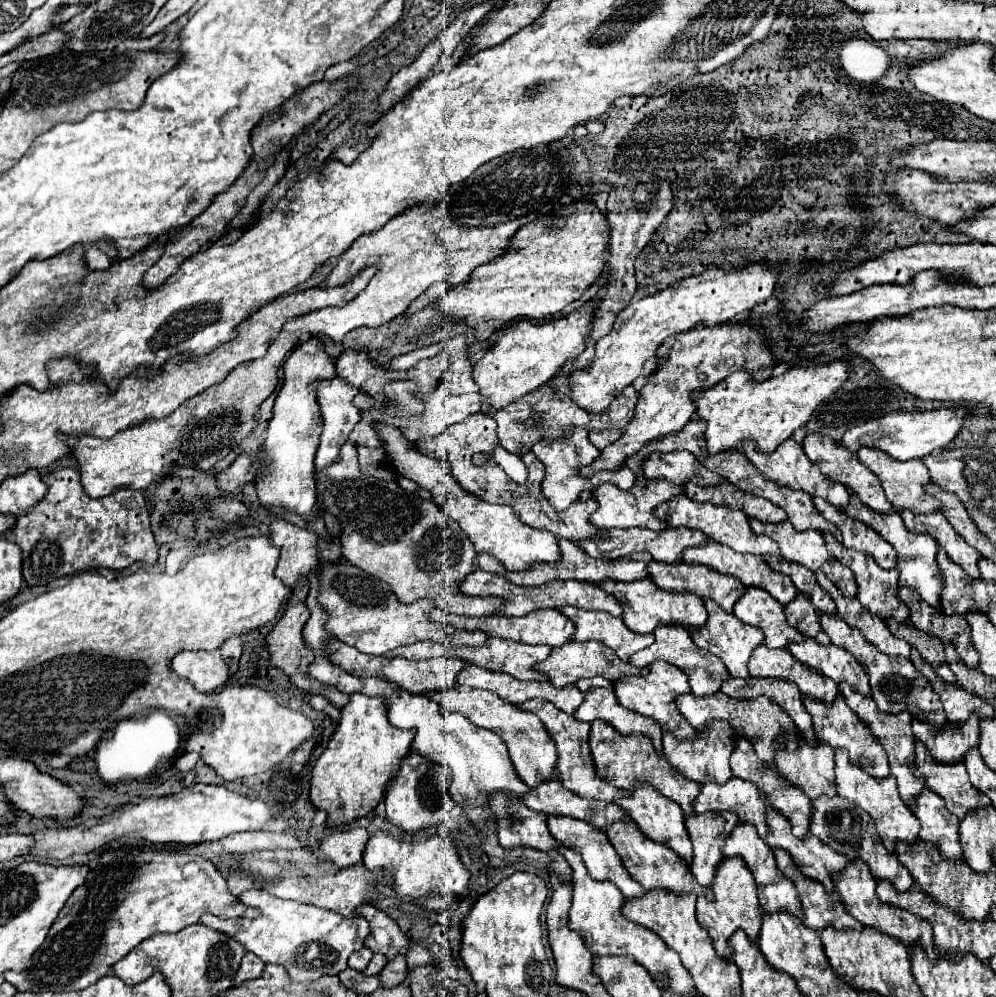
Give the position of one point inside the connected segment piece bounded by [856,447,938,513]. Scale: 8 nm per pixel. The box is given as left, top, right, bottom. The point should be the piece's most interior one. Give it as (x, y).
(903, 482)

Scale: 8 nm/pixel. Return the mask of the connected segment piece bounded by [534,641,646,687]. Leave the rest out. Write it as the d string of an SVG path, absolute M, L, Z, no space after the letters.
M568 641L562 647L554 647L552 653L548 655L548 659L540 661L534 665L536 671L540 671L542 675L548 677L548 681L554 687L564 687L564 685L574 685L580 677L606 677L610 681L618 681L622 677L630 677L630 675L646 675L646 669L638 669L626 661L620 661L614 651L610 651L608 647L602 647L602 643L578 643L578 641Z

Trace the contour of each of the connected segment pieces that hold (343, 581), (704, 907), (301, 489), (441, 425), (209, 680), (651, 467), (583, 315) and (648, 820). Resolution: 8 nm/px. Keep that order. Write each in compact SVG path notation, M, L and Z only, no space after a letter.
M338 561L338 563L322 563L318 565L318 603L324 607L328 619L324 623L324 629L336 639L356 647L362 653L368 655L384 655L386 651L392 651L402 645L412 645L418 641L448 641L450 647L478 647L486 643L486 635L482 631L462 631L454 629L450 625L440 625L434 621L428 621L428 613L434 609L434 603L428 599L414 601L410 605L400 603L390 587L382 583L380 579L366 575L362 569Z
M724 857L718 863L716 875L712 881L712 891L714 891L714 901L708 901L706 897L698 897L696 919L714 939L714 949L718 949L718 955L726 959L726 941L734 931L738 929L746 931L750 941L756 943L760 923L762 923L762 911L760 911L760 903L756 897L754 877L750 875L750 869L740 857Z
M320 339L302 341L288 361L284 363L284 385L276 397L274 419L268 423L264 453L272 459L266 467L270 473L264 479L256 481L256 493L260 505L274 507L280 505L288 511L302 515L306 521L312 519L312 507L316 505L316 489L314 489L314 455L322 433L322 415L310 383L318 379L334 379L336 365L332 357L324 351L324 343Z
M442 376L436 387L430 387L432 392L426 407L426 413L420 417L402 417L396 419L396 425L404 429L404 435L410 443L416 443L422 437L440 435L448 425L460 423L466 415L480 411L480 395L478 393L462 393L452 395L444 383Z
M182 651L172 659L172 669L202 693L212 693L228 681L228 667L220 651Z
M672 451L672 453L650 453L642 461L644 479L664 477L674 485L684 485L686 481L694 481L696 477L696 457L688 451Z
M596 301L586 303L566 317L552 319L544 325L520 321L514 327L506 329L500 335L498 343L474 365L474 379L480 387L480 395L488 397L494 409L504 409L512 401L550 381L568 359L574 359L584 351L592 329L594 309Z
M636 783L634 789L628 791L628 795L630 797L616 799L614 803L618 803L622 809L628 811L630 819L640 827L640 831L646 837L650 837L652 841L668 845L672 851L676 851L678 855L682 855L682 859L686 859L686 863L690 863L690 859L692 859L692 843L690 843L690 837L686 833L684 813L678 807L678 803L672 803L664 795L658 795L658 791L654 791L654 787L650 787L648 783Z

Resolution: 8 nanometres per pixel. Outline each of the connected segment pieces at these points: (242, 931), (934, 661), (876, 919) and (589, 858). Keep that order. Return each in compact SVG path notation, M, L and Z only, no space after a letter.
M250 889L250 891L244 891L242 897L242 903L246 907L256 907L260 909L260 915L256 919L216 919L214 915L210 913L204 913L200 917L198 923L214 929L214 931L220 931L232 939L236 939L238 943L244 945L244 949L248 953L254 953L258 955L264 963L276 963L276 965L282 965L290 979L292 981L308 981L310 977L320 977L320 975L338 975L340 971L346 969L346 961L348 957L362 949L364 947L364 939L370 935L370 927L366 923L366 919L362 917L342 917L338 915L336 911L328 911L328 909L318 909L314 905L302 905L302 903L296 903L296 901L290 901L290 899L280 899L280 897L274 897L270 895L268 891L258 891L258 889Z
M886 619L886 625L888 629L896 635L896 637L902 637L906 639L912 647L916 647L920 651L920 655L934 667L936 675L940 679L944 679L946 683L956 683L954 679L954 673L950 671L948 667L948 661L946 661L946 655L944 655L944 645L938 637L934 635L928 635L926 631L918 631L914 627L908 627L910 621L906 623L898 623L896 619Z
M854 859L850 861L842 871L834 873L832 875L832 881L834 881L834 887L836 891L840 893L848 913L852 917L856 917L862 925L870 925L870 927L876 927L878 931L890 935L890 937L896 937L900 939L904 945L914 945L914 943L922 943L924 949L932 955L932 949L934 949L934 935L932 935L932 925L930 921L918 917L918 915L912 915L900 907L894 907L894 905L886 905L878 899L876 895L876 879L870 875L866 863L862 859Z
M550 815L550 817L548 817L548 829L550 829L550 835L552 835L560 845L570 847L570 849L576 849L576 851L582 855L582 859L584 859L584 863L586 863L586 869L588 869L588 873L590 873L592 879L612 881L612 883L622 891L622 895L628 897L628 899L630 899L630 897L638 897L638 895L644 893L644 887L638 885L638 883L630 877L630 873L626 871L626 867L624 867L622 861L620 861L620 855L618 855L616 849L610 845L608 837L606 837L606 833L604 833L602 829L596 829L596 827L592 827L592 825L586 823L586 821L578 821L578 819L562 817L562 815Z

